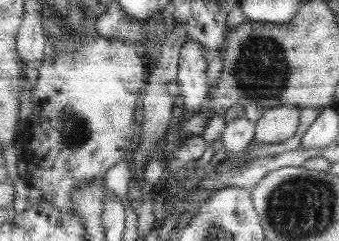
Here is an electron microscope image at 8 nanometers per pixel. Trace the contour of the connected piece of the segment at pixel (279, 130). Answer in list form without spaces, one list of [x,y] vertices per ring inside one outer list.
[[[280,106],[265,109],[255,125],[255,139],[259,143],[282,143],[298,131],[301,109]]]

